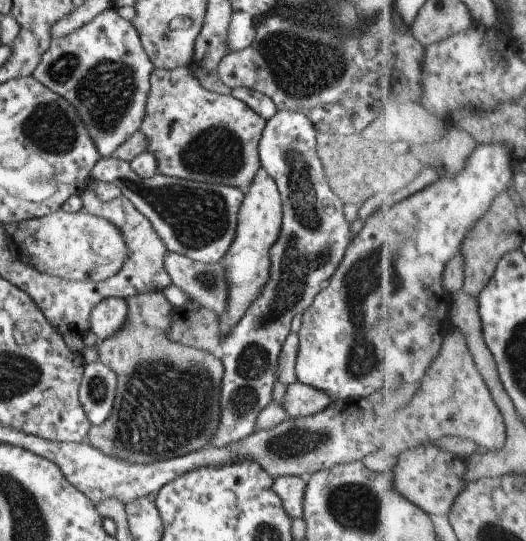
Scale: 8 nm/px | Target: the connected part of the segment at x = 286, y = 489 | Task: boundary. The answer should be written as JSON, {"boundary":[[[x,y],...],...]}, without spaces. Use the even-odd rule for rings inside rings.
{"boundary":[[[285,475],[274,479],[272,490],[278,494],[291,521],[303,516],[305,486],[306,478],[298,476]]]}

